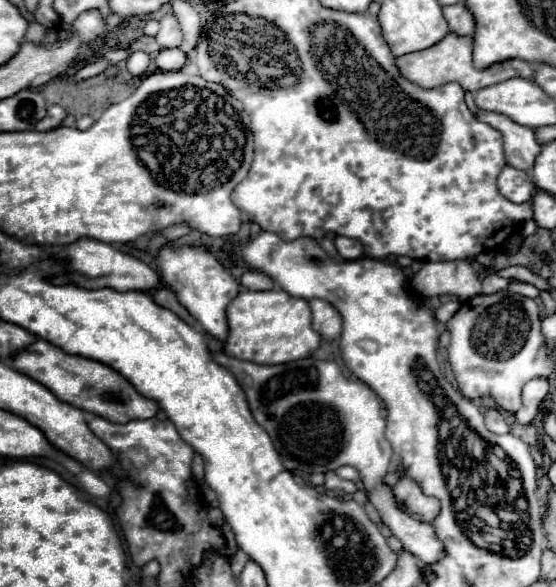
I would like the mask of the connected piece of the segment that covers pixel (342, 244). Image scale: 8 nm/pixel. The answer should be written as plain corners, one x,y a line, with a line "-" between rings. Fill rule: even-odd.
337,237
337,239
335,239
335,247
337,247
337,253
339,253
343,259
359,259
359,257
363,255
361,243
357,243
357,239

